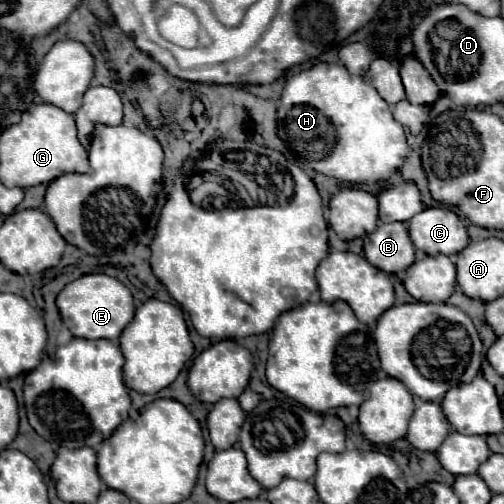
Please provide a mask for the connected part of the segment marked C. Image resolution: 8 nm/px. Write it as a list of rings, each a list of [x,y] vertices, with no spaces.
[[[424,208],[408,220],[408,232],[414,246],[430,256],[452,256],[468,246],[468,230],[450,208]]]

